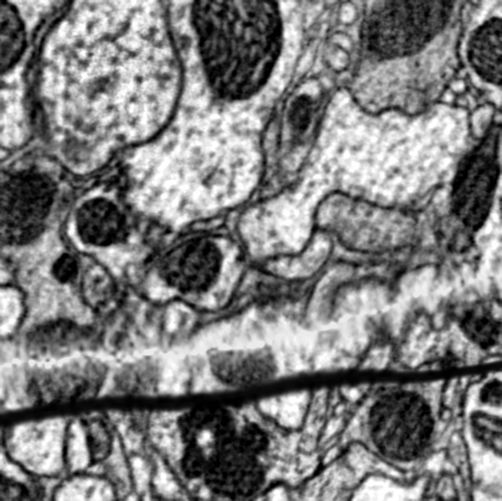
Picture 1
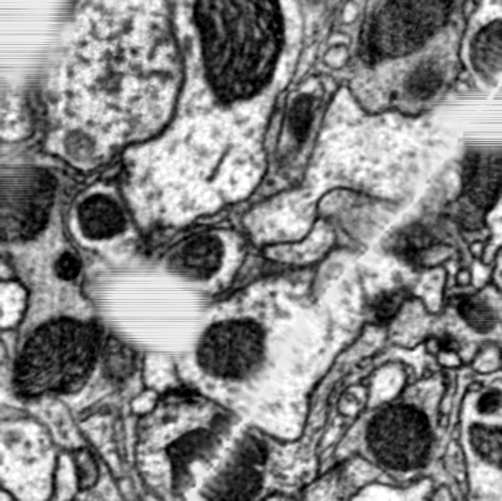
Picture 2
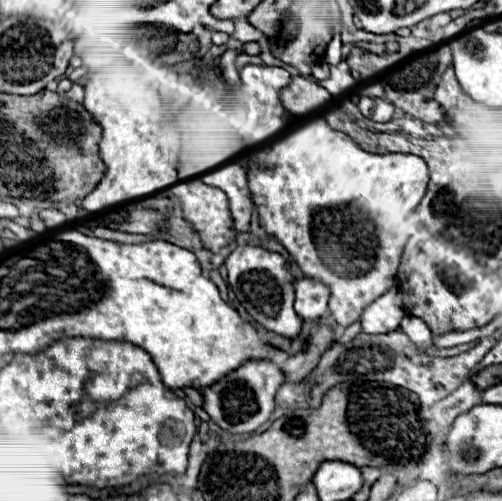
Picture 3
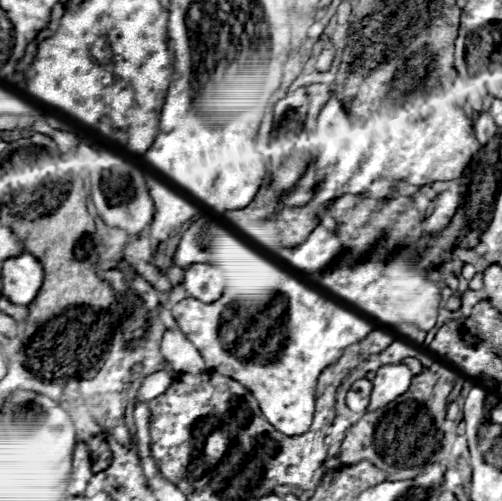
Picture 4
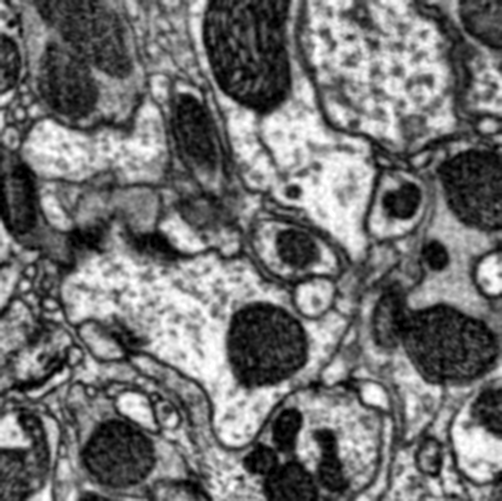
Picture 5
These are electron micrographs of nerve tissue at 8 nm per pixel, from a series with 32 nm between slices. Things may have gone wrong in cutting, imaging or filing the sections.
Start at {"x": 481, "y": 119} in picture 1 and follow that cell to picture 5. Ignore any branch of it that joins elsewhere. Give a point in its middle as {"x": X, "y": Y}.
{"x": 11, "y": 139}

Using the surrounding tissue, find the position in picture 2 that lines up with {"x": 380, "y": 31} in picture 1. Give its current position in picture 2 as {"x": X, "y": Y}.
{"x": 382, "y": 31}

